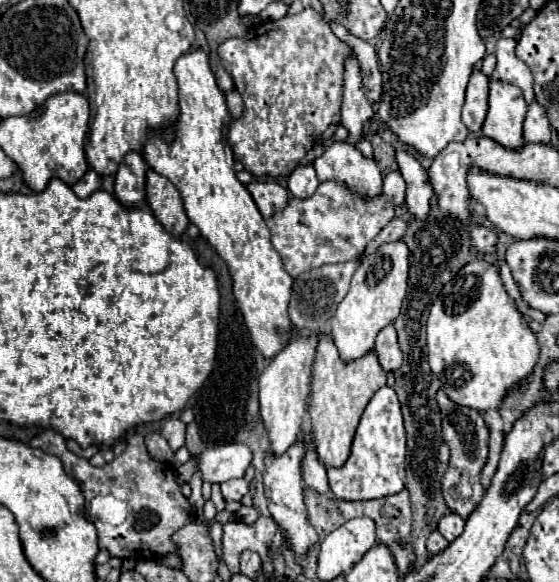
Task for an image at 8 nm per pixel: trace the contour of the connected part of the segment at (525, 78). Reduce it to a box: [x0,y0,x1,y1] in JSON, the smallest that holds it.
[492,40,534,104]

